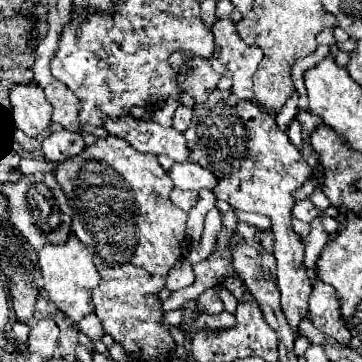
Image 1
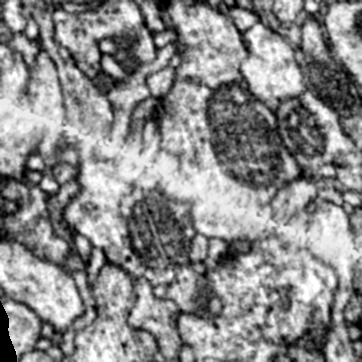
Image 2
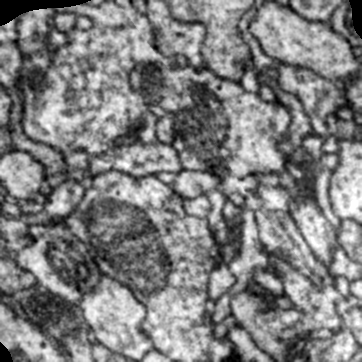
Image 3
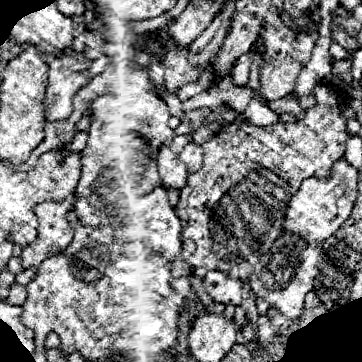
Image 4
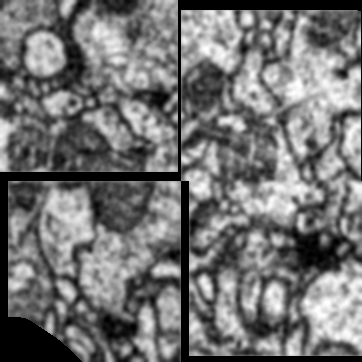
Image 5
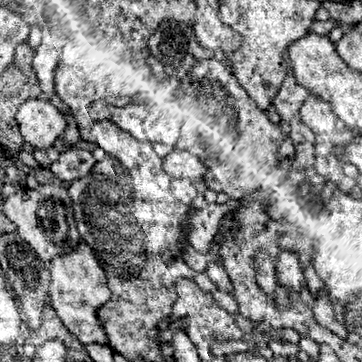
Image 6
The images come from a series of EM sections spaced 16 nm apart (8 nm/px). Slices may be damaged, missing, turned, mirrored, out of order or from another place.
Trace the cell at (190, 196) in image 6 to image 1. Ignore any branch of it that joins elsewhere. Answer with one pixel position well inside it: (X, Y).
(186, 200)

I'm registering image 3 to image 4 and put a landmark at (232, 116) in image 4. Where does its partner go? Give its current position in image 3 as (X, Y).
(226, 256)

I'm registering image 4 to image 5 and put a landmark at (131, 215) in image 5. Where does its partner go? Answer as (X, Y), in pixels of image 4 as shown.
(261, 178)

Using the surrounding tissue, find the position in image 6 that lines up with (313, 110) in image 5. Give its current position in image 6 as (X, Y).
(258, 51)

